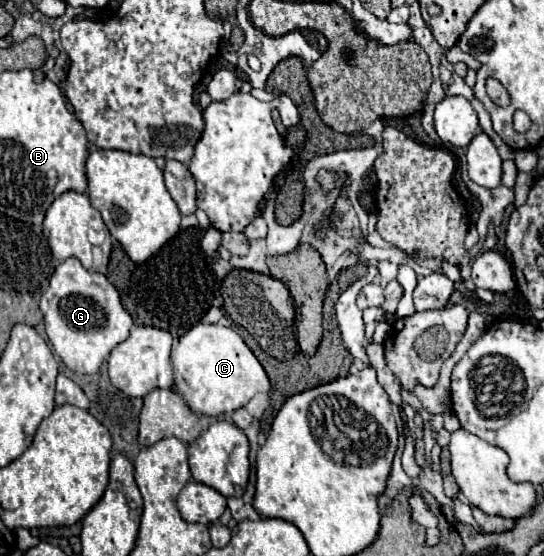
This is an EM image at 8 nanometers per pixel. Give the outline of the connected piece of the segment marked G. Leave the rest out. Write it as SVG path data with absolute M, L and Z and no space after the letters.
M67 258L55 268L49 288L41 296L45 332L65 366L77 374L95 374L109 352L129 336L131 316L121 306L119 292L101 272L89 272L77 258Z

